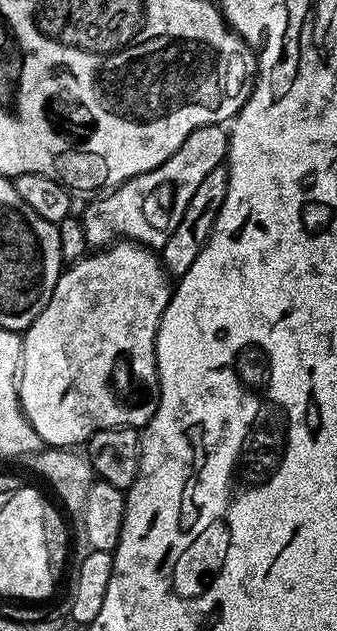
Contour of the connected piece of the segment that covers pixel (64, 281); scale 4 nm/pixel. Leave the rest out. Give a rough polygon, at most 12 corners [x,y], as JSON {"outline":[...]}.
{"outline":[[153,249],[69,263],[22,333],[20,409],[71,449],[140,412],[104,380],[120,348],[158,380],[173,289]]}

